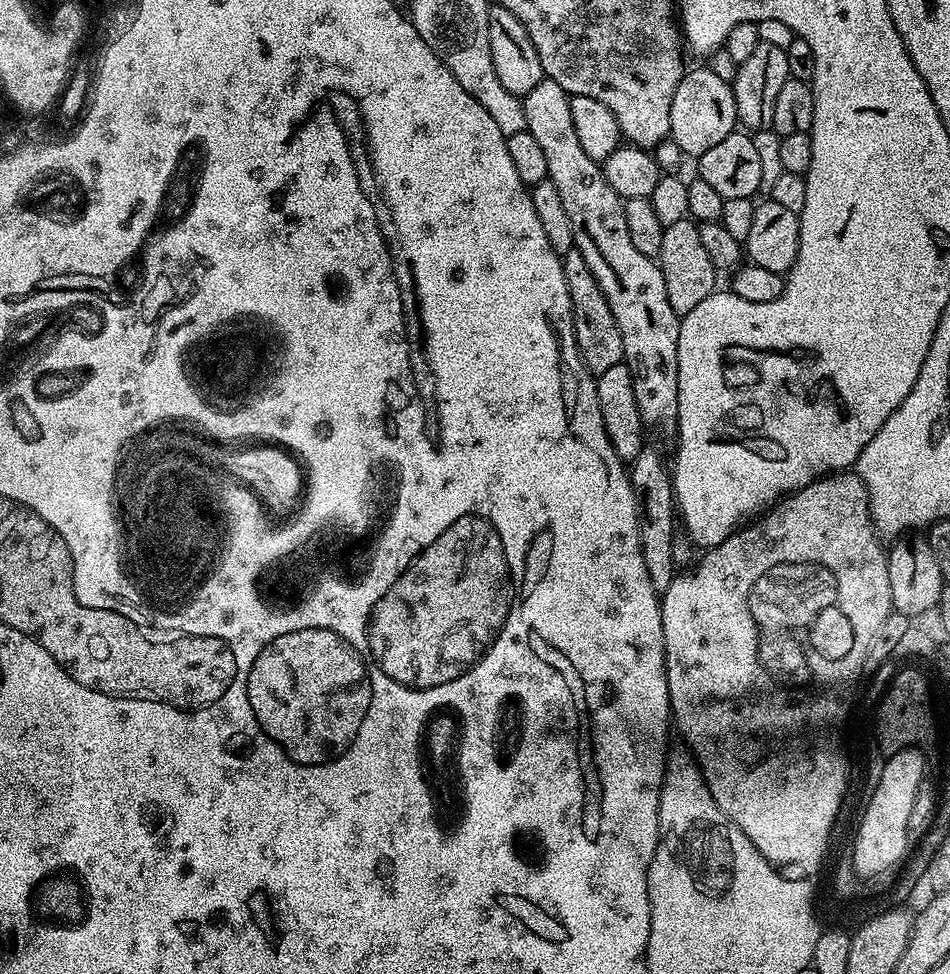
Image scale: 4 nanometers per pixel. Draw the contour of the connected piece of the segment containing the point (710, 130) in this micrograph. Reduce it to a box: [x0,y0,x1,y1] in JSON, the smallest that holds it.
[670,66,737,158]

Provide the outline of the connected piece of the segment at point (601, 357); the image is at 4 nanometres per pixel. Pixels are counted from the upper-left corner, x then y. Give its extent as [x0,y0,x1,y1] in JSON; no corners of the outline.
[562,248,624,377]

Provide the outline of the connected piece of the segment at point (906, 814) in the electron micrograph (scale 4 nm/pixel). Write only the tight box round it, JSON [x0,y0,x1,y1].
[850,750,924,878]

